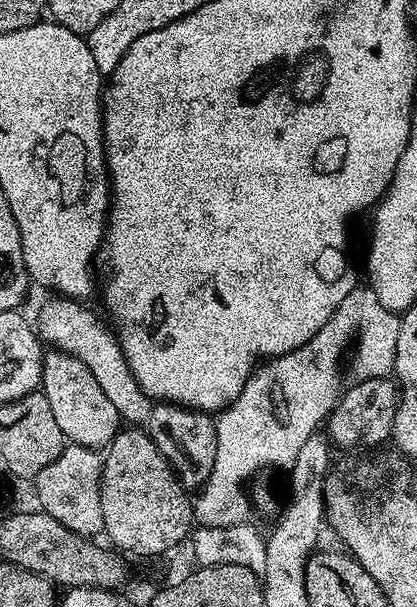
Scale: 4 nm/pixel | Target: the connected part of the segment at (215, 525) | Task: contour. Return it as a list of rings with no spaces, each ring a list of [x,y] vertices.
[[[356,287],[341,299],[341,307],[333,311],[329,323],[309,339],[301,347],[280,357],[272,357],[266,363],[260,364],[252,372],[245,383],[241,395],[232,405],[227,406],[218,414],[215,422],[217,431],[217,459],[213,463],[213,471],[207,482],[201,486],[201,492],[193,501],[193,517],[204,527],[199,526],[191,537],[193,553],[200,566],[231,565],[243,566],[261,571],[265,567],[266,538],[258,529],[247,523],[242,523],[250,513],[253,513],[252,502],[246,488],[239,489],[243,480],[254,478],[260,471],[270,470],[270,465],[289,467],[297,459],[297,451],[305,444],[305,439],[313,435],[326,422],[335,404],[341,396],[339,385],[339,360],[347,349],[347,340],[356,333],[355,358],[351,361],[352,378],[364,381],[374,377],[391,377],[395,371],[397,359],[397,335],[399,334],[400,314],[386,309],[377,299],[377,295],[369,287]]]

